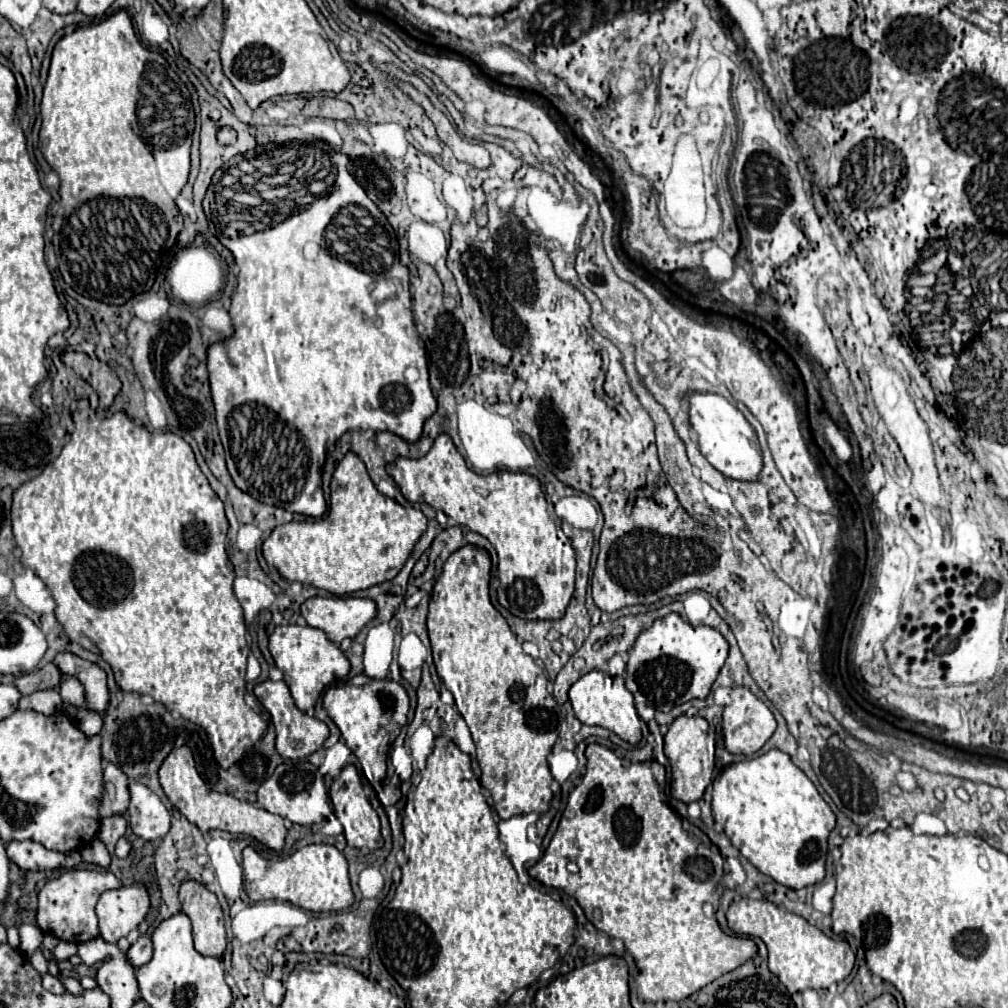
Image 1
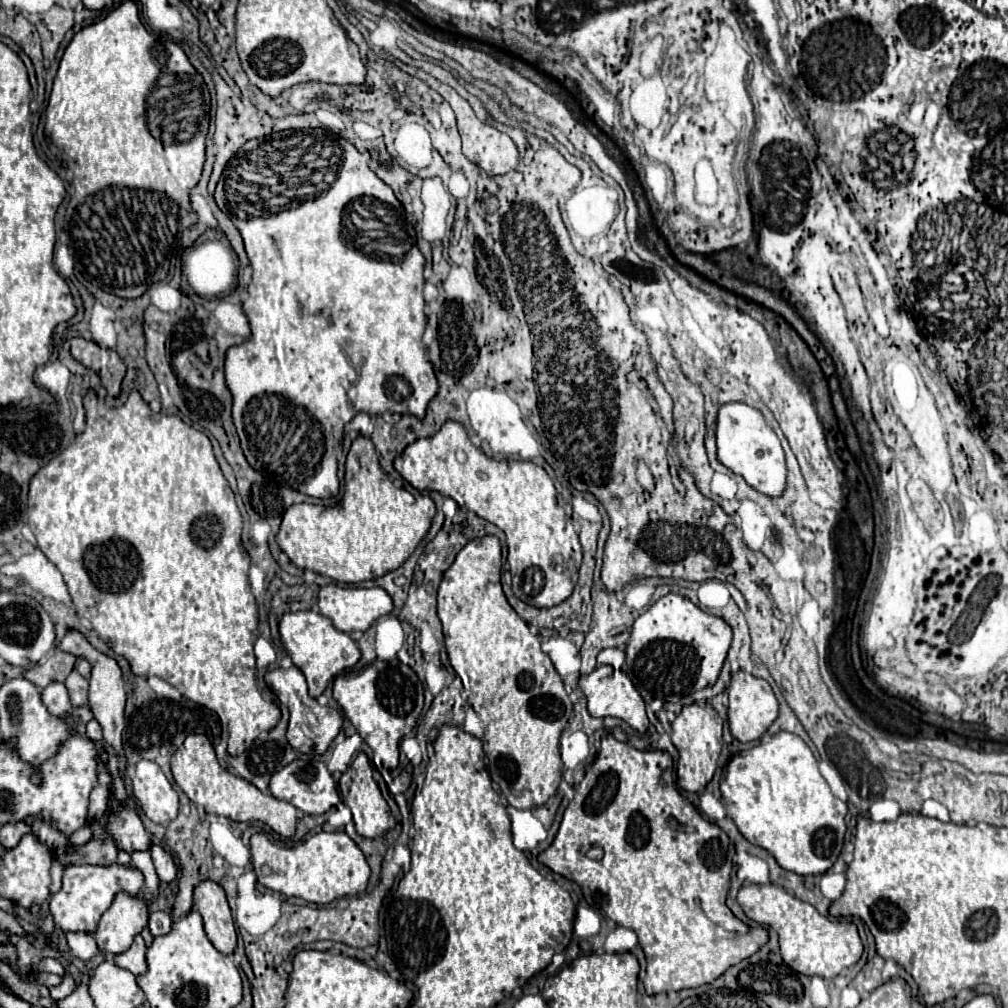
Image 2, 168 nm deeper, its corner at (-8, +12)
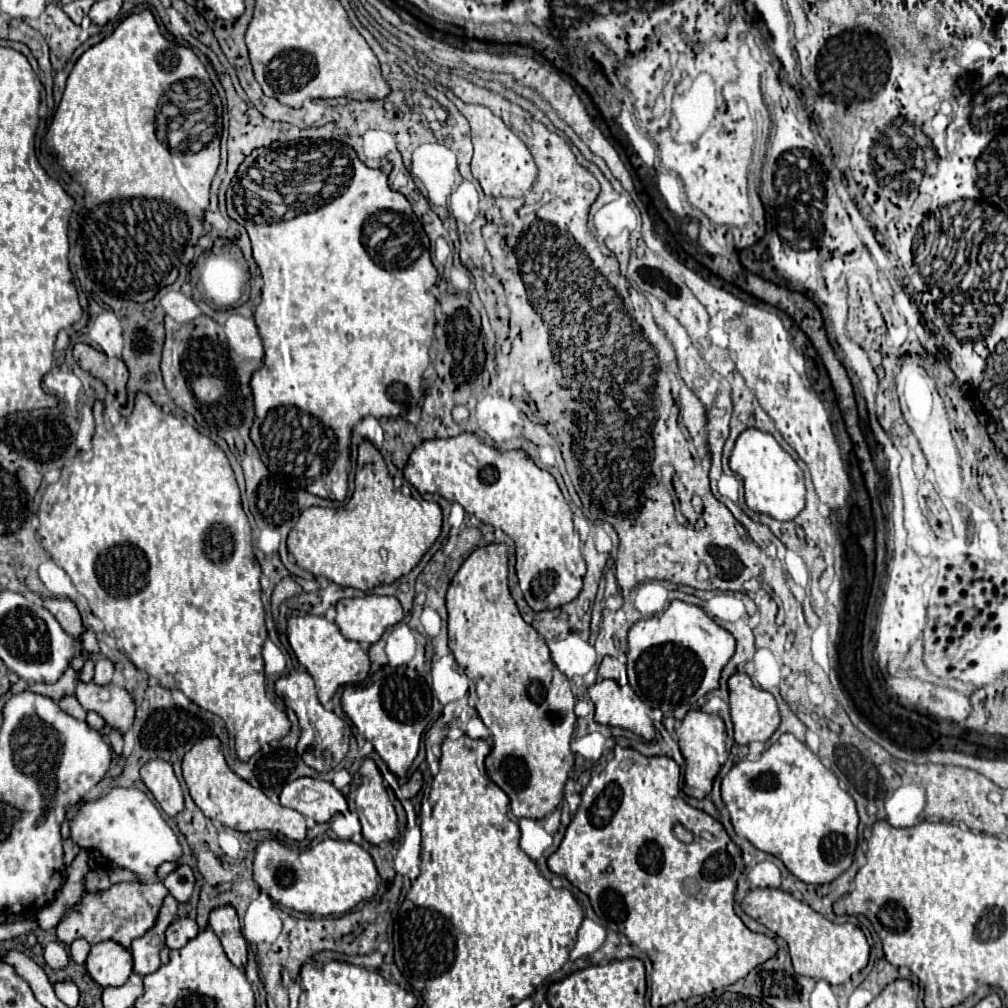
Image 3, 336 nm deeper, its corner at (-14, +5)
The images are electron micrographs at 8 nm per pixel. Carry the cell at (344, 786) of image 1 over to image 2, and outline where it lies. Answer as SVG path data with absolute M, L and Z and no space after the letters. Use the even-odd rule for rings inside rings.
M359 753L357 759L349 765L349 769L341 775L339 787L341 787L341 795L343 795L345 805L353 813L353 821L355 821L355 827L357 827L359 835L375 838L377 835L387 833L393 827L393 817L389 813L389 805L383 799L383 795L381 795L375 779L373 779L373 767L365 753Z

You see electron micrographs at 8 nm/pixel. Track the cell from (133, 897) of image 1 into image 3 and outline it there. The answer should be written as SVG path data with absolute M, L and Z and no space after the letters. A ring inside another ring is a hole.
M99 942L91 948L85 968L97 984L121 986L133 972L133 958L129 948L119 942Z

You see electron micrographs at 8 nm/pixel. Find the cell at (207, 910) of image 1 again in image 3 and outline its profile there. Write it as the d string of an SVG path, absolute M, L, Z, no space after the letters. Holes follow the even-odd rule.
M219 906L209 914L209 928L221 940L227 958L243 968L247 964L247 942L241 934L241 926L237 920L237 912L233 906Z

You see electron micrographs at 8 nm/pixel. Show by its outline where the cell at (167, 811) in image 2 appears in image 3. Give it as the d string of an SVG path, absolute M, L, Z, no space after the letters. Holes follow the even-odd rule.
M151 760L141 768L141 780L163 812L175 818L183 810L183 792L173 768L165 760Z

